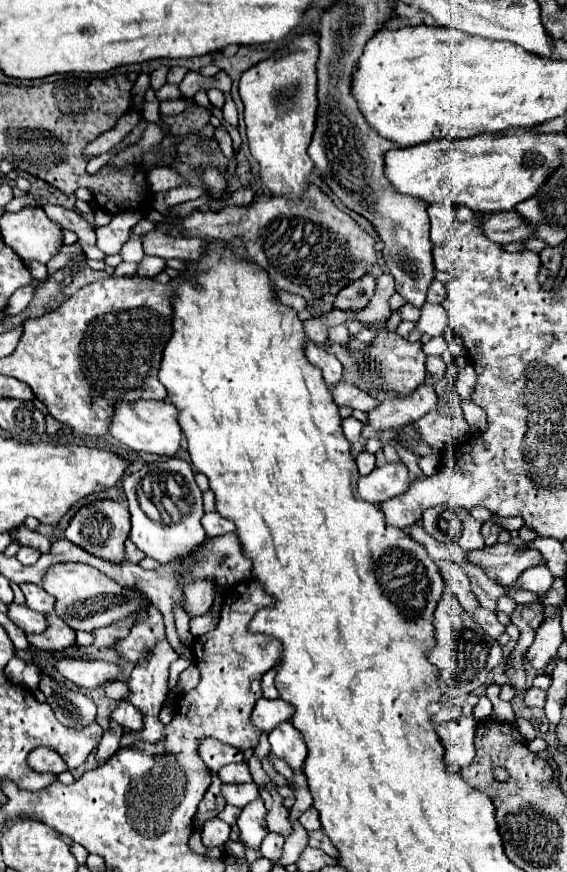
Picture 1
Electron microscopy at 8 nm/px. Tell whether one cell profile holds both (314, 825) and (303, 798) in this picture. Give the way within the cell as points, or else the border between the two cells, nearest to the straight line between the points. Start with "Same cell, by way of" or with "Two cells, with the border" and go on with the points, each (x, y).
Two cells, with the border (299, 821), (301, 815), (303, 815), (303, 813), (307, 811), (307, 809), (310, 809), (313, 806)

